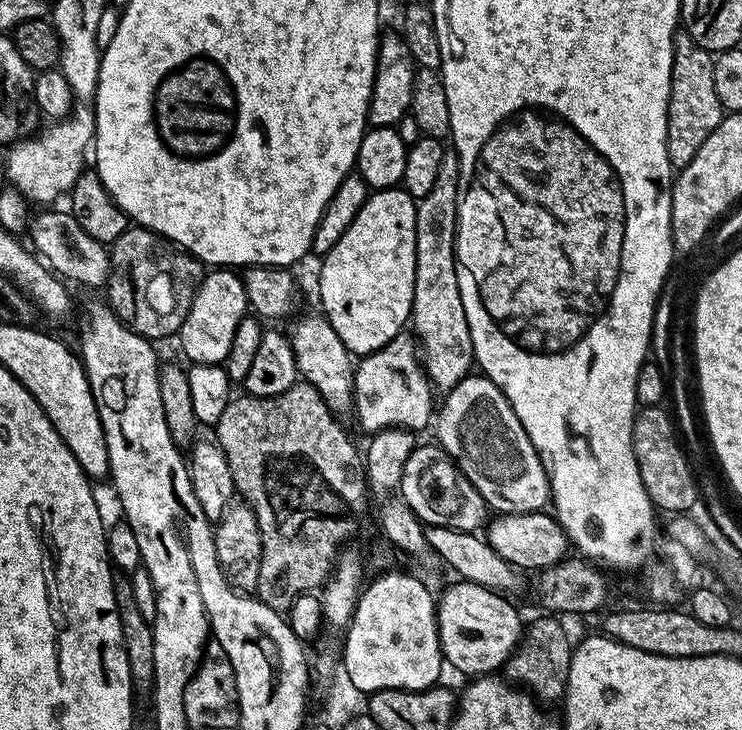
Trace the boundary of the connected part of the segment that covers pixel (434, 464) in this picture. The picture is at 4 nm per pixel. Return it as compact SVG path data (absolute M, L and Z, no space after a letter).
M417 445L406 462L398 489L401 501L415 513L421 523L447 527L456 531L479 531L489 519L490 509L478 490L457 468L439 445Z

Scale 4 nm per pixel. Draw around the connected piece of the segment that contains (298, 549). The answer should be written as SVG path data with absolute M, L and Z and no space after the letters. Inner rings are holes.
M297 382L290 386L290 390L286 390L277 396L240 394L237 400L236 397L229 399L226 410L222 410L222 418L218 418L218 422L214 425L214 432L216 432L214 433L214 439L226 454L226 462L230 464L230 474L234 478L234 486L239 499L254 510L258 520L258 530L262 538L262 570L258 578L255 595L263 604L270 606L275 612L281 614L287 613L299 596L315 593L327 581L328 577L332 575L338 553L347 545L344 543L359 530L360 519L364 516L366 477L362 463L362 452L361 449L358 450L352 445L351 438L344 433L344 428L339 423L342 424L328 408L322 394L315 389L315 386L305 382Z

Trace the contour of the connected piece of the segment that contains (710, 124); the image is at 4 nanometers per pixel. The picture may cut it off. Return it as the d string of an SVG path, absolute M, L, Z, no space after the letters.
M677 31L672 41L672 81L668 99L668 125L666 126L666 150L673 169L685 168L698 154L702 142L710 138L714 126L718 126L726 113L718 102L714 91L713 53L707 52L690 34Z

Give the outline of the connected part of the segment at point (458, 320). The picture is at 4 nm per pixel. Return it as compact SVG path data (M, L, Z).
M446 150L434 187L416 206L416 277L410 328L418 341L424 372L436 390L451 390L474 368L470 326L466 322L466 310L462 310L456 273L456 219L461 183L458 158L455 152Z

